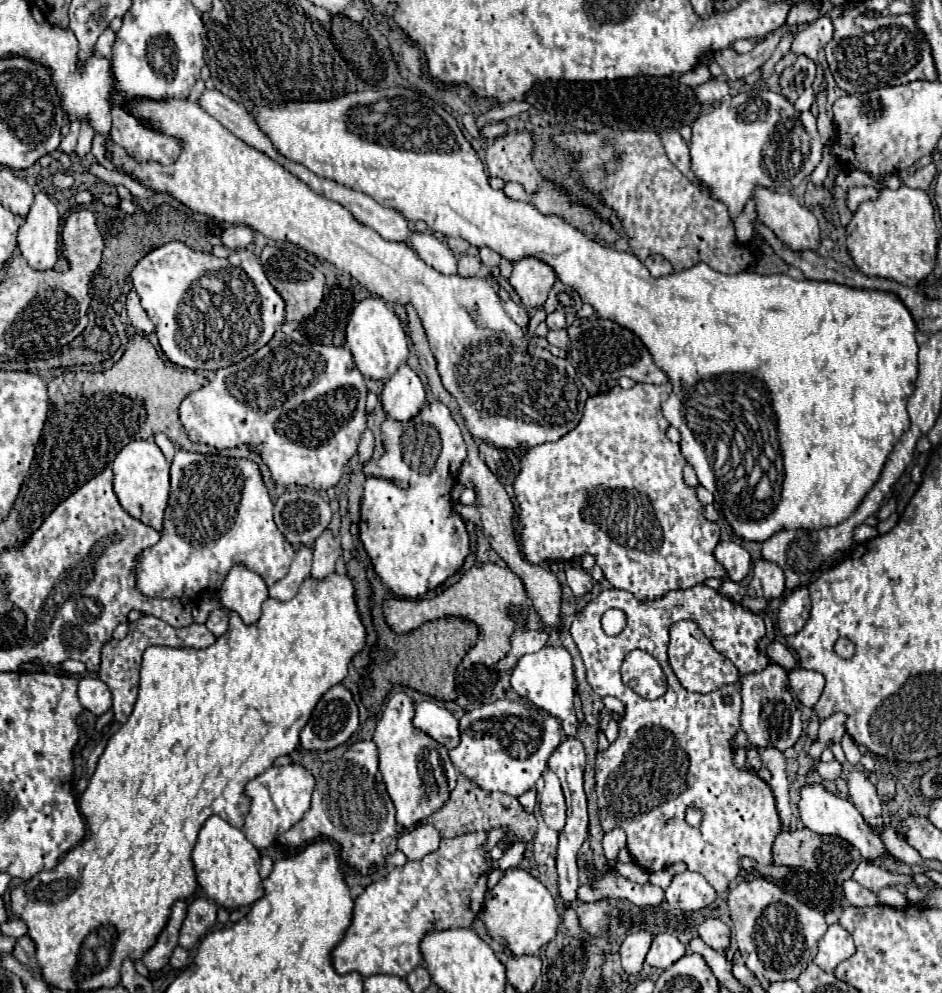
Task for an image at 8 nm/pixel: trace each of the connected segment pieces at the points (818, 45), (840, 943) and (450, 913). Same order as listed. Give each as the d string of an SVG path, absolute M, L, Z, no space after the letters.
M825 17L817 19L814 24L800 32L791 44L791 51L810 57L817 68L822 71L818 60L818 51L832 40L834 28L831 21Z
M836 923L836 925L830 925L826 935L818 941L818 955L814 957L814 963L820 969L832 973L838 963L846 961L854 953L856 953L856 947L854 947L852 935Z
M470 831L464 835L456 835L452 839L442 839L438 851L428 853L418 861L406 861L406 865L394 867L384 879L378 879L372 885L368 885L364 893L356 897L352 925L348 927L338 947L332 951L334 969L340 975L358 971L364 977L376 973L406 977L424 961L420 953L420 941L424 939L424 935L444 929L470 929L474 921L480 917L480 911L484 907L484 895L488 891L486 881L492 869L496 867L496 861L490 859L484 847L486 837L486 831Z

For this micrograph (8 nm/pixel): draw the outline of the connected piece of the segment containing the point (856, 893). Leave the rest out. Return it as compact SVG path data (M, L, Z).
M848 879L842 889L844 889L844 897L850 905L856 905L856 907L878 905L878 897L872 891L868 891L866 887L862 887L860 883L852 881L852 879Z

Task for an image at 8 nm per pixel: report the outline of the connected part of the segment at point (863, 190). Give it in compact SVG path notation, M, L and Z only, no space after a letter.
M850 187L848 189L848 207L850 207L850 211L854 213L856 207L862 201L876 199L876 195L878 195L878 189L874 189L874 187Z

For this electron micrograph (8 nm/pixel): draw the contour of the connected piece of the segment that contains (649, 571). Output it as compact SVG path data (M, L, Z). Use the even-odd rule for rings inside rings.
M636 383L632 389L622 389L620 385L616 385L608 393L590 397L586 401L582 421L576 425L576 429L572 429L570 433L566 433L562 439L558 439L554 443L544 443L544 445L532 447L532 449L526 451L526 455L522 455L522 465L520 465L522 471L518 473L518 477L514 481L514 499L518 503L520 545L522 545L522 551L524 551L528 561L532 561L532 563L572 561L576 557L592 555L596 559L596 565L600 565L604 577L612 583L614 589L624 589L624 591L636 595L636 599L640 599L640 601L662 599L668 591L690 589L690 587L706 581L708 577L716 577L716 579L722 579L722 581L728 579L728 573L724 571L724 567L720 567L720 563L714 557L714 549L720 541L720 529L716 527L716 523L710 523L704 517L704 505L696 497L696 487L688 487L682 479L682 467L686 465L686 459L680 451L680 445L672 443L666 437L666 429L670 427L670 423L664 419L664 415L660 411L660 403L670 395L670 391L672 391L672 383L664 383L664 385Z

